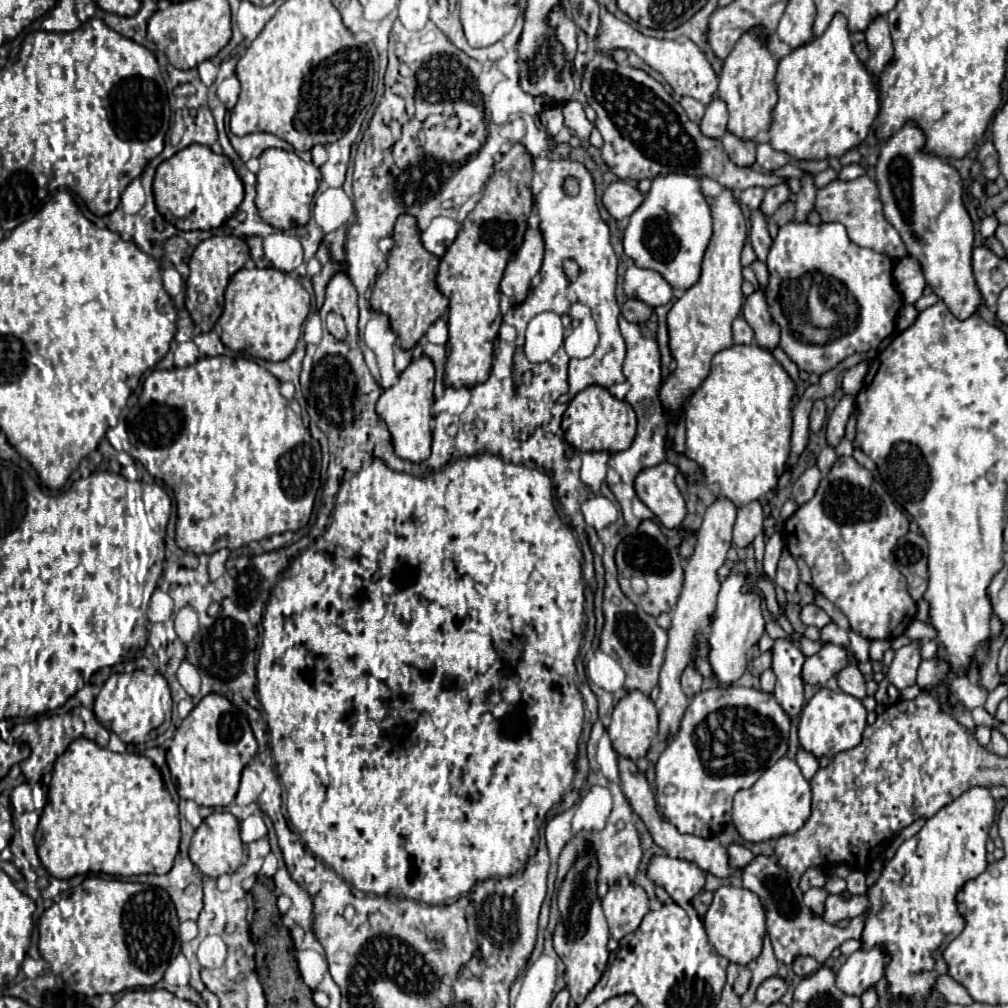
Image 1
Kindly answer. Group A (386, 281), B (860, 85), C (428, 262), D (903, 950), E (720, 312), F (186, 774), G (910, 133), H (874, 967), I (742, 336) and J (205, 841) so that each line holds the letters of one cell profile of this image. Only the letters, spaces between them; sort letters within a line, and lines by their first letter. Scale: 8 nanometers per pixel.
A C
B
D
E
F
G
H
I
J

